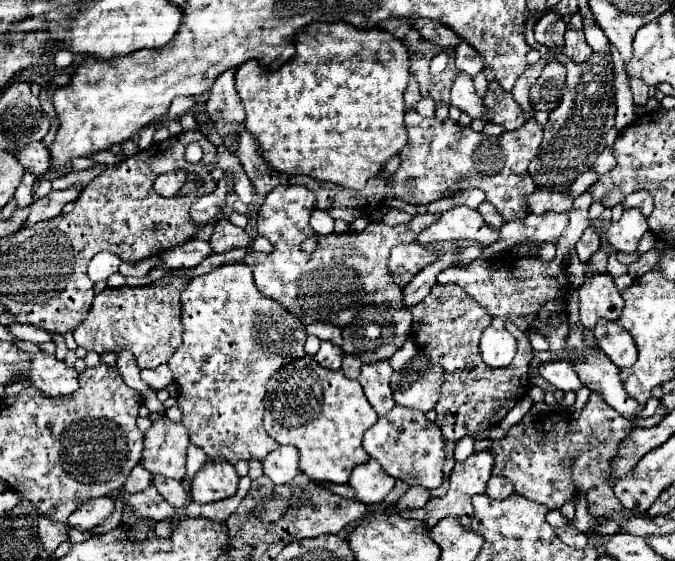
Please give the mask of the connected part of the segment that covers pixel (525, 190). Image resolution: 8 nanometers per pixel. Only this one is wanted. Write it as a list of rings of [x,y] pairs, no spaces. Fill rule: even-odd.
[[[407,110],[405,126],[409,142],[399,152],[401,166],[397,174],[389,180],[389,188],[395,198],[415,206],[427,206],[429,202],[453,196],[459,190],[481,188],[487,194],[487,202],[503,216],[503,222],[519,220],[529,214],[527,196],[535,192],[535,184],[527,166],[537,154],[543,138],[543,128],[535,120],[529,120],[519,130],[505,132],[503,136],[487,136],[483,132],[475,132],[471,126],[459,126],[459,122],[453,122],[451,118],[441,122],[437,116],[425,118],[415,110]],[[407,178],[417,180],[413,190],[401,188],[401,182]]]

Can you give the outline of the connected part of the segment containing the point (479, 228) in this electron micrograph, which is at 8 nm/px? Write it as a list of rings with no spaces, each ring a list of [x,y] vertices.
[[[455,206],[439,216],[437,222],[427,226],[419,232],[417,244],[437,242],[437,240],[475,240],[483,246],[489,246],[497,240],[497,232],[493,232],[481,218],[477,210],[471,210],[469,206]]]

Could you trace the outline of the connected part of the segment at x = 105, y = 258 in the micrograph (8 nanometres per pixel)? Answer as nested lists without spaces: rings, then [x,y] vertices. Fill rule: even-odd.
[[[99,252],[91,258],[89,262],[89,278],[93,284],[97,282],[105,282],[111,274],[117,272],[121,264],[121,258],[117,254],[111,254],[111,252]]]

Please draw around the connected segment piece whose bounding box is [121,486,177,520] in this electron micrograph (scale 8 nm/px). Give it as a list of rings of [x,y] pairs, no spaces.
[[[149,486],[143,492],[137,494],[129,494],[129,492],[121,492],[123,494],[123,504],[129,504],[139,516],[143,518],[151,518],[151,520],[173,520],[177,510],[165,502],[163,496],[159,496],[159,492],[155,490],[155,486]]]

